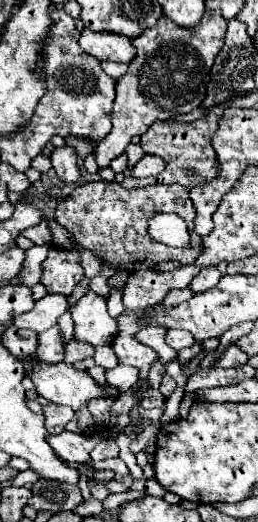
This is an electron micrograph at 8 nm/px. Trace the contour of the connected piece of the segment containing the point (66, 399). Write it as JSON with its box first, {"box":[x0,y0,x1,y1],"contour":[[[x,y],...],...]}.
{"box":[22,357,120,411],"contour":[[[30,357],[22,359],[30,379],[36,385],[38,395],[42,395],[44,399],[56,403],[56,405],[68,405],[74,411],[80,411],[82,407],[86,407],[92,399],[100,399],[100,397],[118,397],[120,391],[114,385],[100,385],[98,381],[94,381],[86,371],[78,371],[76,367],[68,365],[68,363],[56,363],[56,365],[44,365],[44,363],[34,363],[30,361]]]}

